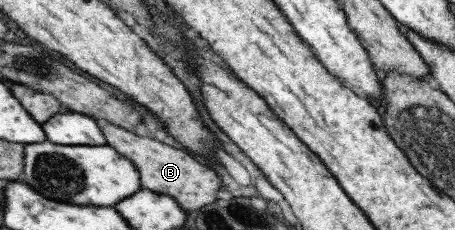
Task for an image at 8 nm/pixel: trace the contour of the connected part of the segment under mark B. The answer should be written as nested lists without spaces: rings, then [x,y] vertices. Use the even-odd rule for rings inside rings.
[[[105,125],[101,131],[105,135],[107,145],[111,145],[115,151],[119,151],[127,159],[131,159],[131,163],[137,167],[137,171],[141,173],[141,187],[143,189],[171,195],[179,203],[181,209],[201,209],[213,203],[214,196],[221,190],[221,179],[217,177],[215,171],[197,163],[195,157],[191,157],[179,149],[167,147],[155,139],[137,137],[129,131],[123,131],[121,127],[115,127],[115,125]],[[213,179],[215,179],[215,187],[213,187]]]

